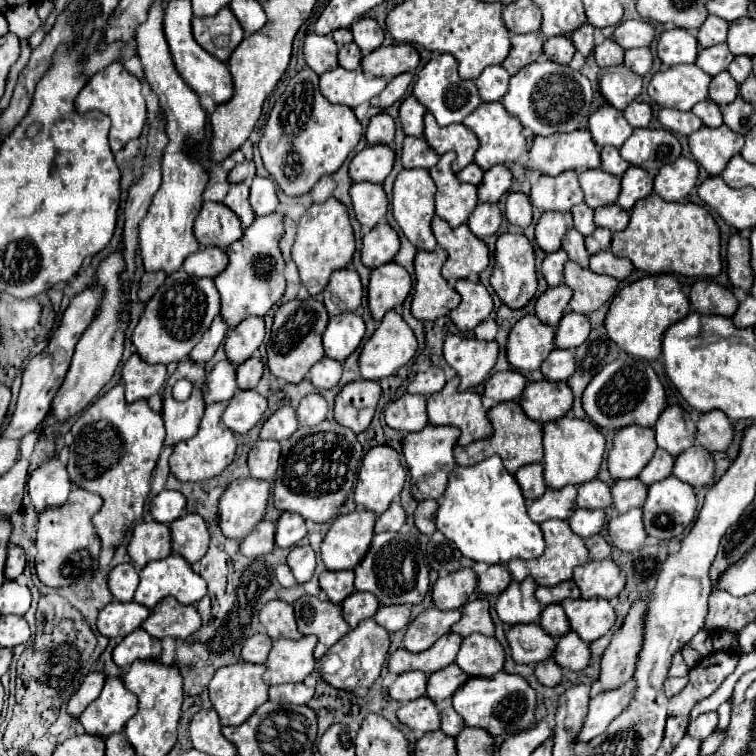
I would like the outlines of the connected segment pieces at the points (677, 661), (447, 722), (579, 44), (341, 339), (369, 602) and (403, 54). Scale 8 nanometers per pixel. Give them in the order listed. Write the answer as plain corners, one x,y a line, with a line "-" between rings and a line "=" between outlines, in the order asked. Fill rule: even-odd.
680,652
674,656
668,674
670,674
670,676
686,676
686,674
688,674
688,666
686,666
686,662
682,660
682,654
680,654
=
452,706
444,708
444,710
440,712
440,716
442,716
442,726
440,726
440,730
444,730
448,736
456,736
456,734
464,728
464,720
454,712
=
582,24
582,28
572,32
572,42
582,56
588,56
594,48
594,26
592,24
=
354,312
332,316
322,334
326,356
344,362
364,338
364,320
=
352,592
348,598
344,598
340,602
342,608
342,616
344,620
350,624
350,628
354,628
358,622
372,618
378,610
378,600
376,596
372,596
370,592
=
410,44
380,46
374,52
362,56
362,72
368,76
382,76
390,80
402,72
414,72
418,60
420,56

